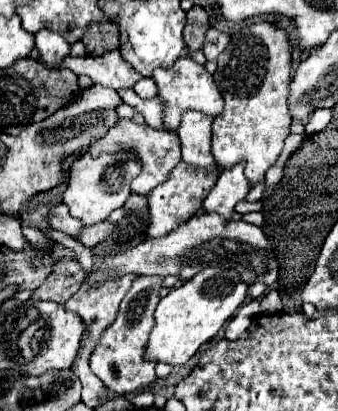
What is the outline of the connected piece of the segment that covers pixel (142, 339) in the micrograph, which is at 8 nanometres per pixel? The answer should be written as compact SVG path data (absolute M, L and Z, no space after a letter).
M138 276L138 280L132 284L130 292L124 296L116 320L104 330L102 338L98 340L96 348L90 356L90 368L92 372L116 394L128 394L136 392L144 386L150 386L156 382L156 362L144 360L144 350L148 336L154 328L154 310L158 306L158 290L162 286L164 278L158 276Z

